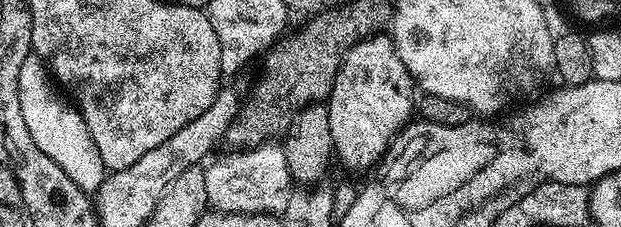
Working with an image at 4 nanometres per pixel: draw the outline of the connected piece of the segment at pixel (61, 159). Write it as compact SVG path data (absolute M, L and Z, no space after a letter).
M33 55L24 59L24 67L20 67L18 90L20 111L24 111L24 123L28 127L28 135L32 135L32 143L36 143L36 147L40 147L40 151L44 151L44 155L48 155L48 159L52 159L52 163L56 163L56 167L60 167L60 171L64 171L64 175L68 175L68 179L80 187L80 191L88 195L97 194L98 188L106 181L108 170L102 164L100 151L96 151L96 143L81 113L56 88L41 59Z

